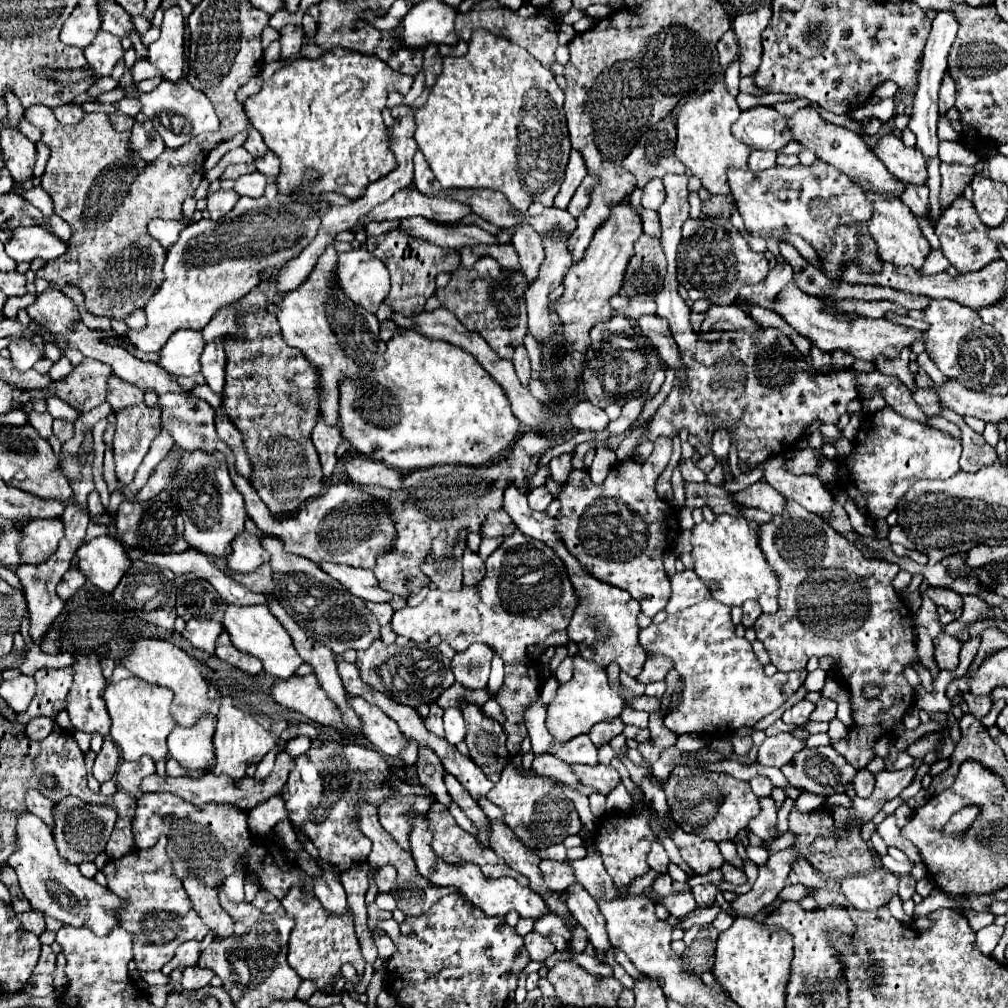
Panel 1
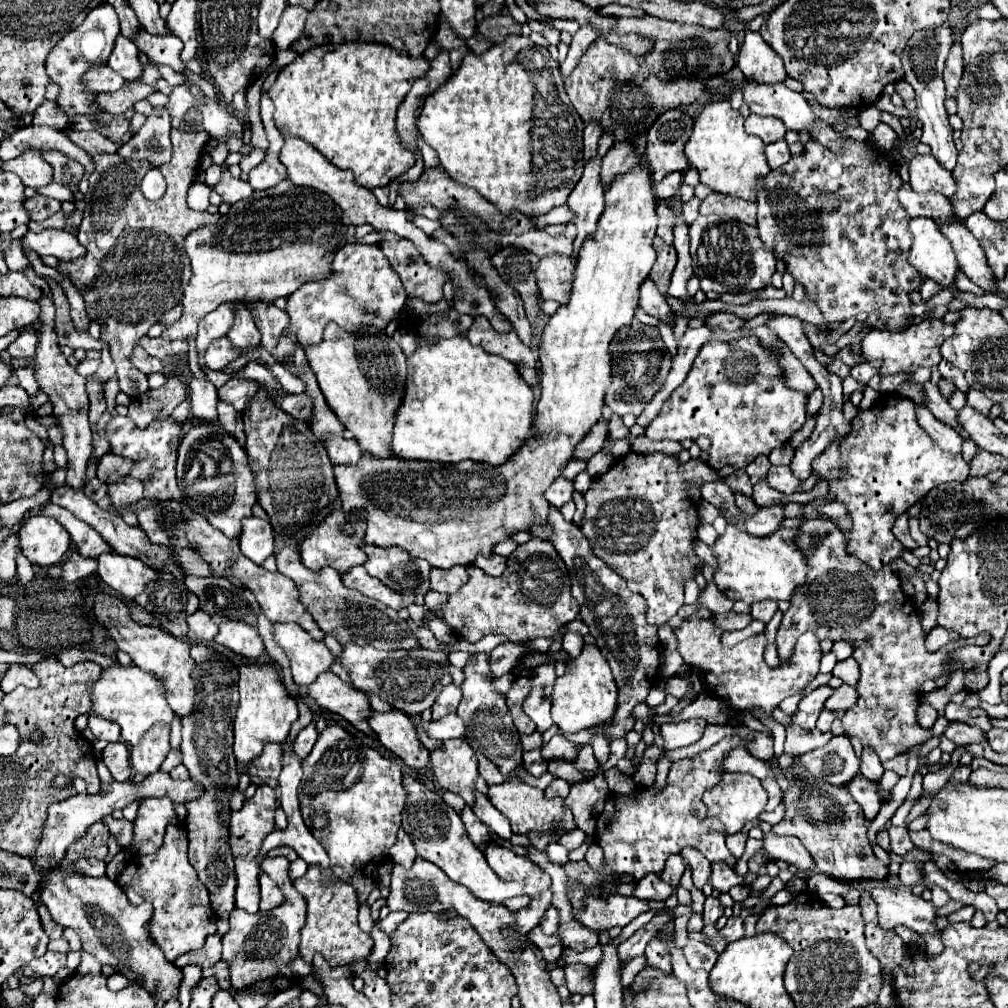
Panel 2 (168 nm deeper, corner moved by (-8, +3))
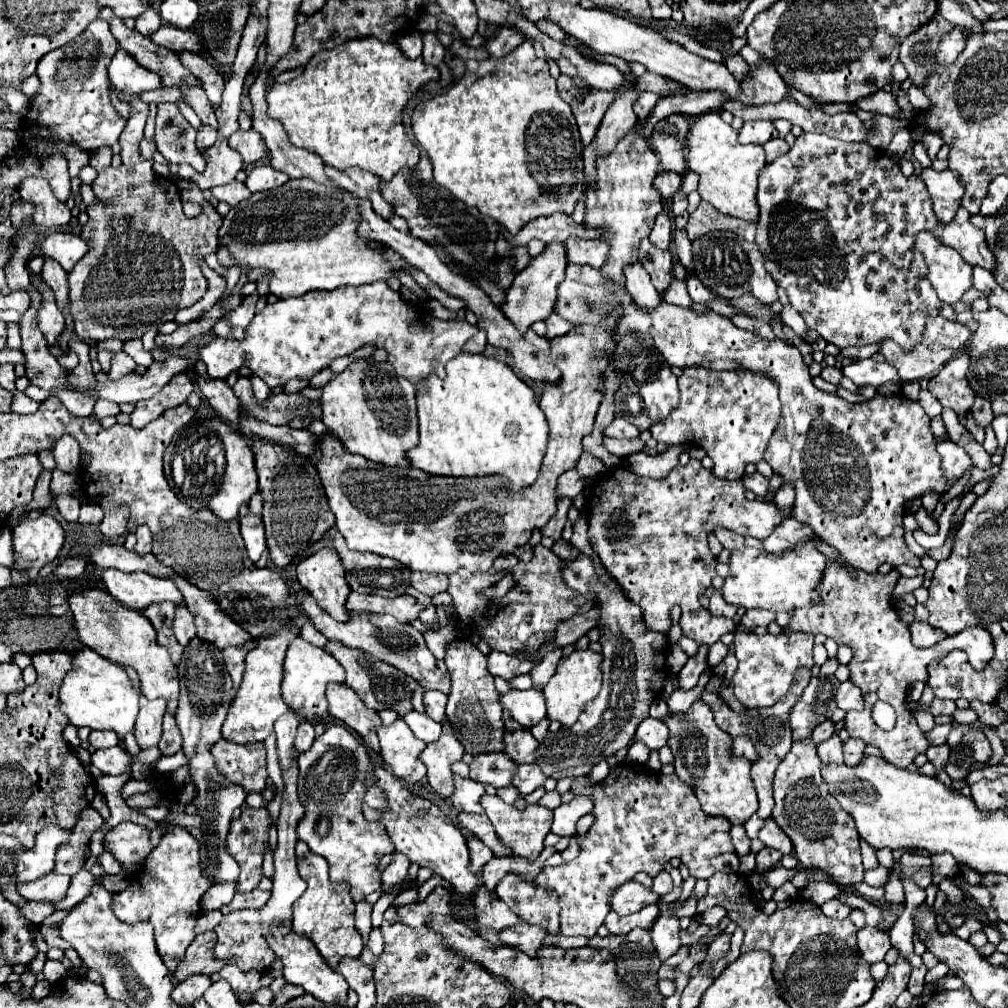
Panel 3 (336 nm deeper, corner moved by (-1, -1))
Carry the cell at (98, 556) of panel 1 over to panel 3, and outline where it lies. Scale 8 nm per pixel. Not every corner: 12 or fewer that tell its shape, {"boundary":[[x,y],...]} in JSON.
{"boundary":[[104,570],[108,592],[132,610],[182,604],[172,580]]}

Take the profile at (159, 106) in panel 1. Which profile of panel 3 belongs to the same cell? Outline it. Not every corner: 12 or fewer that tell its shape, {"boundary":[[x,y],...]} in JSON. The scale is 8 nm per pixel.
{"boundary":[[238,130],[230,148],[240,152],[244,164],[268,158],[264,140],[256,130]]}

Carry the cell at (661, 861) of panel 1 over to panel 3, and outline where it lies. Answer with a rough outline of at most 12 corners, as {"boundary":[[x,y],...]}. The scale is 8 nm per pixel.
{"boundary":[[666,870],[654,878],[652,890],[664,896],[672,890],[672,878]]}

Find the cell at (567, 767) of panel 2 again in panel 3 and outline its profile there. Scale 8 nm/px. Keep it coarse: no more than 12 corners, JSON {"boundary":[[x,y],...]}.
{"boundary":[[520,764],[512,786],[530,794],[546,776],[536,764]]}

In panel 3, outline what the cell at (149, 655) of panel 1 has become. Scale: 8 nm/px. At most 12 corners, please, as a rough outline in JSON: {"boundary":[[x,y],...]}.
{"boundary":[[100,588],[68,598],[84,646],[134,668],[148,700],[178,672],[146,616]]}

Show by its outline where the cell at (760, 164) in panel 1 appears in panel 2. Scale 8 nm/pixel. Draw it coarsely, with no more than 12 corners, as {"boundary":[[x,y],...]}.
{"boundary":[[785,140],[765,146],[771,170],[791,158]]}

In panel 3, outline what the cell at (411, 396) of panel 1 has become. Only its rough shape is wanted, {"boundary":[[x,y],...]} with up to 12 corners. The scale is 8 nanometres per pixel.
{"boundary":[[458,354],[416,386],[432,476],[538,478],[548,422],[504,362]]}

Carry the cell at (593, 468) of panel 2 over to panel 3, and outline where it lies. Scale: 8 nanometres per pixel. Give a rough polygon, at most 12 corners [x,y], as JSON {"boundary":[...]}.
{"boundary":[[604,438],[604,446],[616,456],[632,456],[644,450],[640,438]]}

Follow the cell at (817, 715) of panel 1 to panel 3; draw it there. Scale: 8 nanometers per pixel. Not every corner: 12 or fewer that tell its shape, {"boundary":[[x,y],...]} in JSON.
{"boundary":[[842,682],[836,694],[838,708],[862,710],[864,700],[858,686]]}

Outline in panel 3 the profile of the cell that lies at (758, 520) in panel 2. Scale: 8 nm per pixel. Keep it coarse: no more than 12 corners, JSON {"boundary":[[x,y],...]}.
{"boundary":[[794,516],[764,540],[764,550],[784,552],[820,540]]}

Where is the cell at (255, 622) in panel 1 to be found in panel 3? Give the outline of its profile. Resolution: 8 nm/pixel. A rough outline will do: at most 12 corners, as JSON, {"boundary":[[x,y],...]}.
{"boundary":[[300,636],[284,660],[282,698],[304,718],[328,716],[326,686],[344,668]]}

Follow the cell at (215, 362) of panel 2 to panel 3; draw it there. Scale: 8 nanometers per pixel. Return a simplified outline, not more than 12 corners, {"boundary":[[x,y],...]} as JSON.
{"boundary":[[386,282],[268,304],[195,352],[270,388],[372,344],[418,384],[478,332]]}

